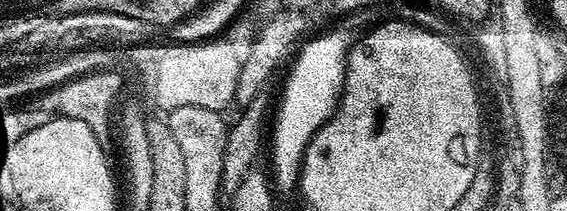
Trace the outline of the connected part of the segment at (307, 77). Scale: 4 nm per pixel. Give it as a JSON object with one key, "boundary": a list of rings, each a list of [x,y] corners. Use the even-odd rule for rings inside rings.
{"boundary":[[[332,30],[299,47],[283,83],[284,95],[280,98],[280,107],[276,110],[276,127],[272,130],[271,173],[277,191],[297,189],[300,167],[304,165],[304,150],[317,130],[332,117],[332,111],[340,101],[340,92],[344,88],[344,67],[348,61],[348,51],[344,49],[344,44],[351,46],[353,41],[354,34],[350,31]]]}

